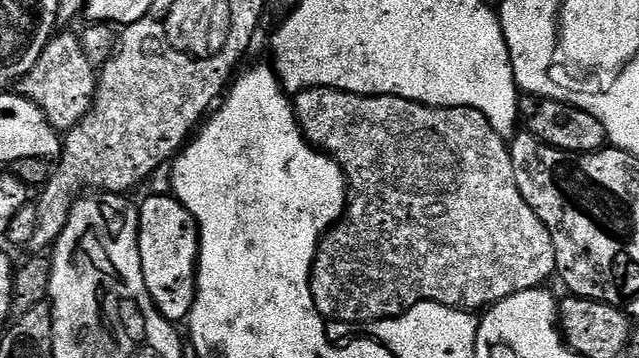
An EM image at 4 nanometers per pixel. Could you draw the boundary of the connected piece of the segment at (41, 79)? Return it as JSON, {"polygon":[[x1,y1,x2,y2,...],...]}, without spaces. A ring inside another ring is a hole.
{"polygon":[[61,33,45,45,37,62,25,73,19,93,41,113,41,116,58,131,68,131,85,118,93,106,93,94,97,91,98,74,94,62,84,54,76,36]]}

